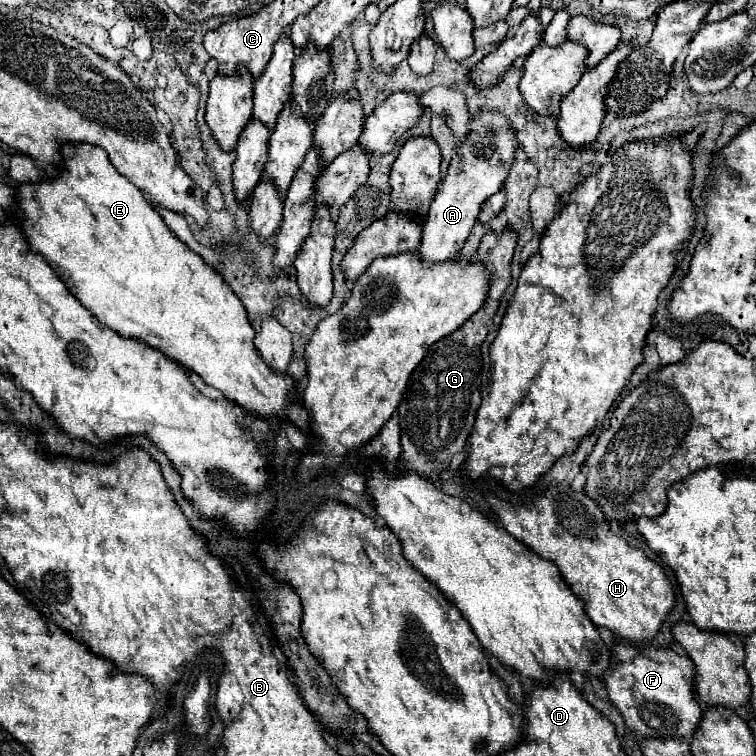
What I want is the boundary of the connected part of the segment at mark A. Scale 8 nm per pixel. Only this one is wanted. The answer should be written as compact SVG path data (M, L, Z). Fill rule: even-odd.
M481 112L479 116L469 120L467 128L469 128L467 140L463 144L457 144L453 160L449 164L449 172L439 182L439 190L423 222L419 256L421 262L427 266L449 262L461 252L473 224L477 222L481 204L503 186L507 178L507 170L515 158L515 146L517 146L515 132L511 130L507 118L501 116L499 112L493 114Z

